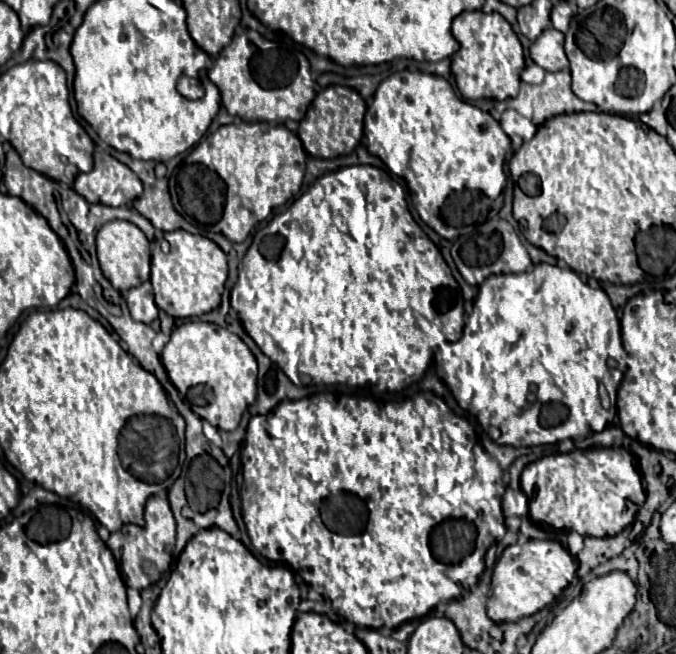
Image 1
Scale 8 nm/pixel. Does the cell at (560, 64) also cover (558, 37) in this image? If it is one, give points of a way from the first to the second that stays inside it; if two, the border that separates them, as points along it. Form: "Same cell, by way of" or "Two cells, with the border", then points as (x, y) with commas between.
Same cell, by way of (555, 63), (551, 42)

